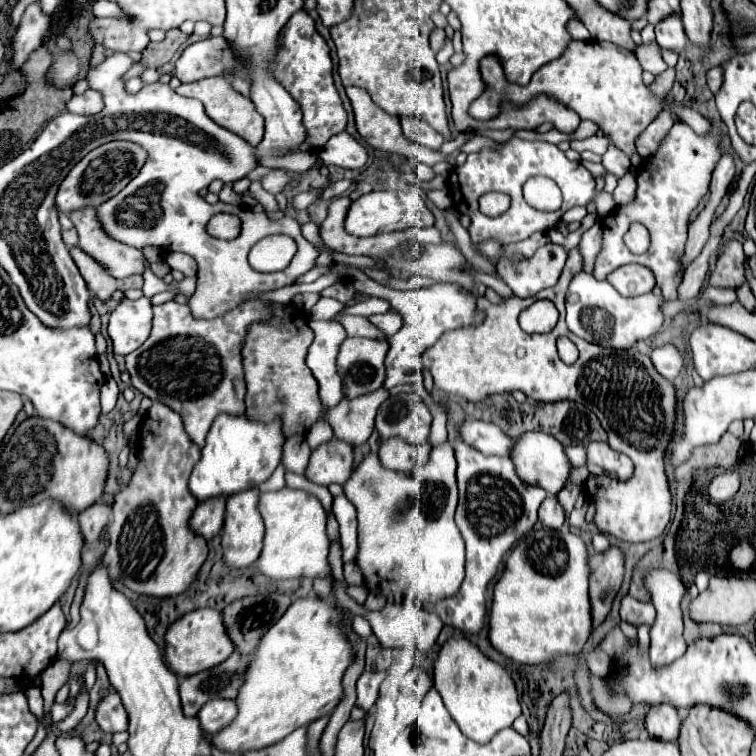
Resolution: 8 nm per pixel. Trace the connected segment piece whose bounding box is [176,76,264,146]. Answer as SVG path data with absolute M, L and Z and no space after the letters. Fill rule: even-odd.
M212 76L212 78L204 78L204 80L198 80L194 84L180 84L176 88L176 92L180 96L186 96L186 98L196 98L204 104L204 110L206 114L216 122L220 124L222 128L238 134L240 138L244 138L248 144L252 146L258 146L260 140L262 140L262 132L264 132L264 120L262 116L256 112L254 104L250 98L242 96L240 92L236 92L222 76Z

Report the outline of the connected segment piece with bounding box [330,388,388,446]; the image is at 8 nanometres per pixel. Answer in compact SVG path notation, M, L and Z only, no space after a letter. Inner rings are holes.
M378 388L376 392L358 396L354 400L344 398L332 410L334 420L330 420L330 426L334 430L334 436L350 446L364 444L374 430L376 410L386 398L388 398L386 388Z

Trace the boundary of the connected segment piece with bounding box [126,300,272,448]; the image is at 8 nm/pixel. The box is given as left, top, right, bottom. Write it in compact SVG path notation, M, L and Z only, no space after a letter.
M252 300L242 302L224 316L218 318L194 318L188 304L178 302L164 302L160 306L154 306L154 322L152 332L148 340L126 356L126 370L132 376L132 386L140 390L150 400L158 400L166 406L170 406L174 412L182 416L186 434L192 442L196 442L200 448L204 444L204 438L214 422L214 418L222 412L226 414L244 414L244 394L246 394L246 382L244 382L244 370L242 370L242 356L240 348L244 344L246 328L256 320L270 318L270 306L272 302L264 300Z

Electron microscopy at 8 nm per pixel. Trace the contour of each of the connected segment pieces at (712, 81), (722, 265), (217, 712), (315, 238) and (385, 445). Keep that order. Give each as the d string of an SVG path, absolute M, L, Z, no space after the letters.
M715 67L706 72L706 82L708 88L716 94L716 90L722 86L722 76L720 76L720 67Z
M726 240L722 244L722 252L718 254L714 270L710 272L710 278L708 278L710 286L730 286L730 288L742 286L742 282L746 282L744 260L746 260L746 254L742 250L742 242Z
M210 700L200 708L196 718L200 720L200 726L204 732L214 734L226 724L230 724L230 720L234 718L234 712L236 712L236 704L232 700Z
M306 222L306 224L302 224L302 236L308 240L308 242L312 242L318 250L320 250L320 236L318 236L318 226L314 224L314 222Z
M390 438L380 444L378 456L386 468L398 470L398 472L410 472L410 468L414 468L416 462L420 460L426 462L428 452L430 452L430 446L412 446L412 444L406 444L404 440Z

